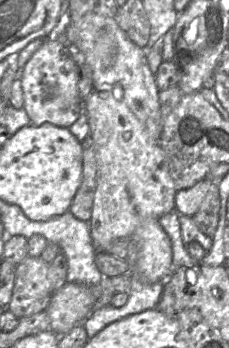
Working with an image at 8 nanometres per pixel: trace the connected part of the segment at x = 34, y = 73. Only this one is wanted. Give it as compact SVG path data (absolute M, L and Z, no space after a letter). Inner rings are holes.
M55 32L45 39L24 68L19 71L24 104L31 124L50 123L69 128L84 113L84 101L79 96L80 70L66 44L56 39Z

